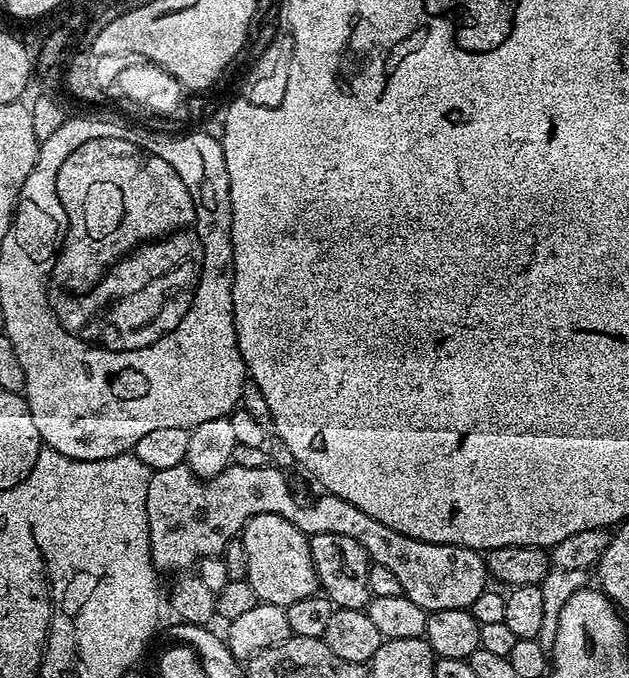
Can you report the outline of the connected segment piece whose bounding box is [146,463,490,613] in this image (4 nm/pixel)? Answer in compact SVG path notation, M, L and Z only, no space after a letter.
M186 463L153 471L150 490L146 490L146 518L152 565L157 573L180 574L195 569L201 560L219 557L227 544L243 533L250 518L269 512L286 518L309 538L314 534L343 534L346 538L354 538L354 542L366 550L369 561L388 567L398 577L404 596L428 613L471 609L478 594L489 587L488 565L477 549L422 542L398 534L398 530L390 530L390 526L346 502L346 498L331 494L320 494L313 504L300 504L284 476L287 475L273 466L246 470L246 466L237 464L208 479L200 479Z

